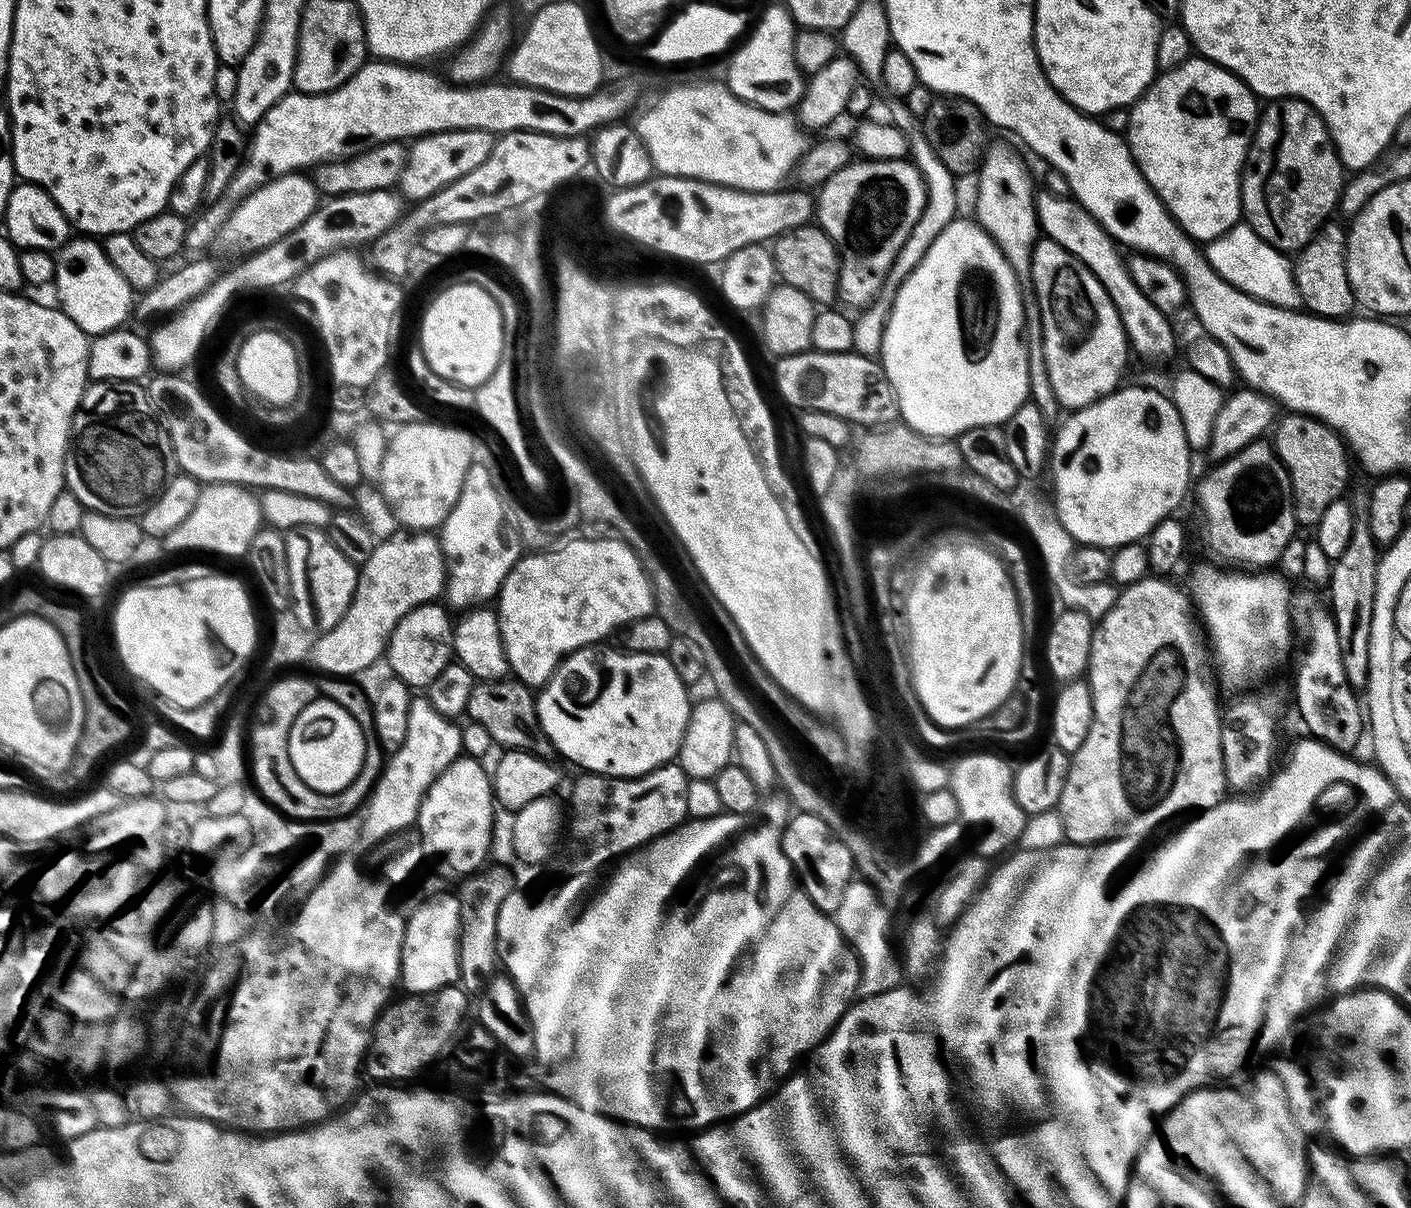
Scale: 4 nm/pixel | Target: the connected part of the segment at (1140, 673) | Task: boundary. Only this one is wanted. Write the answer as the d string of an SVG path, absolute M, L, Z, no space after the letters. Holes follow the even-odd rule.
M1148 574L1125 587L1093 627L1086 679L1092 692L1094 714L1086 742L1071 753L1058 805L1067 843L1105 844L1108 840L1122 838L1136 840L1150 835L1159 824L1183 812L1192 814L1213 808L1225 799L1220 733L1222 704L1216 701L1218 684L1210 667L1209 653L1196 637L1197 624L1189 593L1171 584L1168 578ZM1156 708L1164 708L1164 716L1168 716L1168 720L1156 724L1156 728L1172 728L1172 732L1164 732L1156 744L1152 744L1152 740L1136 740L1136 732L1128 732L1128 728L1152 728L1152 720L1132 720L1132 716L1152 716Z

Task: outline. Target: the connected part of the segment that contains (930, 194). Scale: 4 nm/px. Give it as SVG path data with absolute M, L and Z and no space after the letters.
M904 102L893 104L896 105L892 108L891 123L900 128L907 136L910 159L922 174L926 190L926 206L922 210L918 222L914 222L914 230L910 230L910 238L906 238L906 242L902 242L902 250L898 250L898 254L894 258L894 266L888 275L888 284L899 286L915 270L918 262L922 262L922 258L926 258L926 250L930 250L934 238L938 238L938 234L942 234L942 230L946 230L946 226L950 226L953 220L957 219L956 184L958 184L958 180L950 170L946 170L946 166L942 166L942 158L938 158L938 154L934 154L934 146L930 146L930 142L925 138L924 129L917 116L910 112Z

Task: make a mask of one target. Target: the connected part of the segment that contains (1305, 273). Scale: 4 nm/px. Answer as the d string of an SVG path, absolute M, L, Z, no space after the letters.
M1325 223L1310 243L1300 249L1294 260L1294 271L1300 299L1307 311L1325 318L1344 318L1351 308L1357 307L1357 302L1348 281L1346 232L1332 223Z

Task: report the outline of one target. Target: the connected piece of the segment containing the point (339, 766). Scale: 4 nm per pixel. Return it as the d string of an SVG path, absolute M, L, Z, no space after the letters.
M312 700L292 719L288 729L288 753L298 778L319 792L337 792L362 770L364 765L364 739L358 722L354 722L351 711L336 700Z

